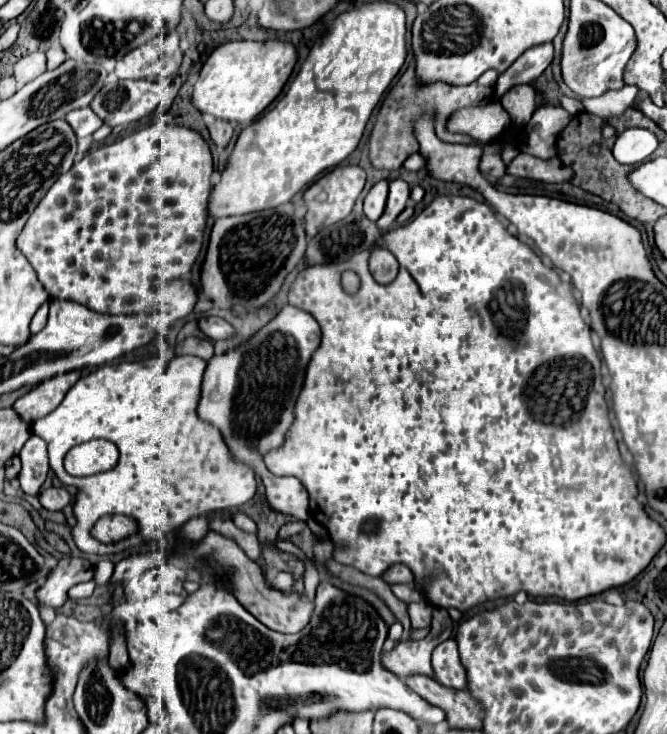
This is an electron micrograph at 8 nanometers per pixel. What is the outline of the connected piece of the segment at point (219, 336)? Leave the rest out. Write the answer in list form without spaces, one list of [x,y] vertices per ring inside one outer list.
[[[216,316],[200,318],[198,326],[200,326],[200,330],[202,330],[208,338],[212,338],[212,340],[228,340],[228,338],[232,338],[232,336],[236,334],[234,326],[230,326],[226,320],[216,318]]]

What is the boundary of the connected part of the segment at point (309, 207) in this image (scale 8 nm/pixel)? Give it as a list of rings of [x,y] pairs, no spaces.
[[[338,166],[332,172],[324,174],[320,180],[316,180],[306,192],[304,192],[304,204],[306,204],[306,216],[304,216],[304,226],[306,226],[306,236],[314,238],[322,228],[344,220],[360,196],[364,188],[366,172],[360,166]]]

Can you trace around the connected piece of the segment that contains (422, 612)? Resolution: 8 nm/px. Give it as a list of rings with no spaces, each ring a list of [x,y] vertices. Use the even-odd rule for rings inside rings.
[[[428,602],[408,604],[408,614],[412,620],[412,628],[426,628],[432,622],[432,606]]]

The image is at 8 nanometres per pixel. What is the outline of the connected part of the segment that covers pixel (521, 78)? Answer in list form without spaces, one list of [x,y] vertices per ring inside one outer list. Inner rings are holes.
[[[540,44],[526,50],[506,72],[498,76],[496,96],[502,98],[512,86],[534,82],[550,66],[552,58],[554,58],[552,44]]]

